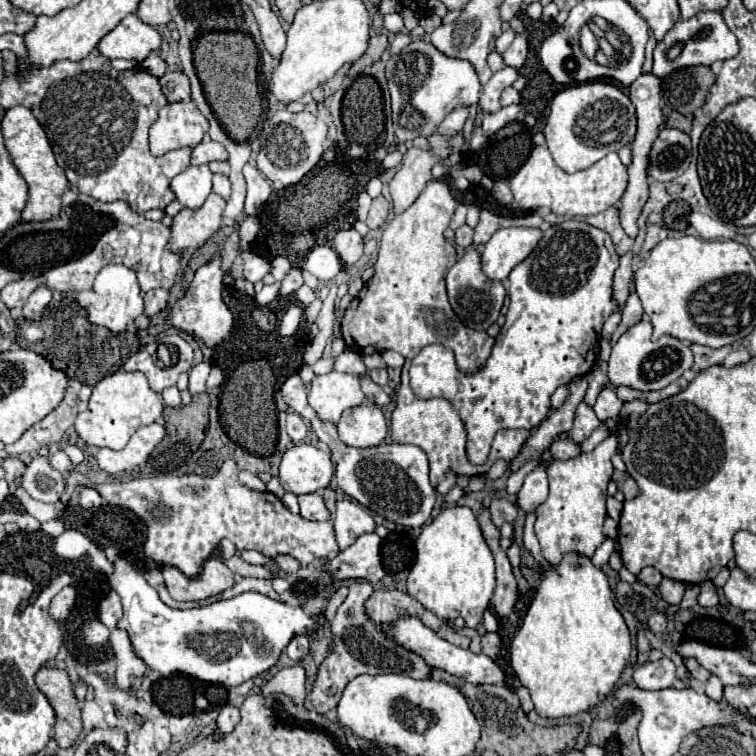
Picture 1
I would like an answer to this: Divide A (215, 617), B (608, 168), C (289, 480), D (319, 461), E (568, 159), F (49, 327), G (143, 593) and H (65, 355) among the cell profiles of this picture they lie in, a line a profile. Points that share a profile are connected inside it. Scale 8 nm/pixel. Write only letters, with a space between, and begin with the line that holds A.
A G
B
C D
E
F H

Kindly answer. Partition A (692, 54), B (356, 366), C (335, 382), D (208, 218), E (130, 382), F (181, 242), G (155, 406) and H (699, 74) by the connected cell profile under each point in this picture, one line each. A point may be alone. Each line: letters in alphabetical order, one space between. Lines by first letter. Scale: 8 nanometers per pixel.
A
B
C
D F
E G
H

